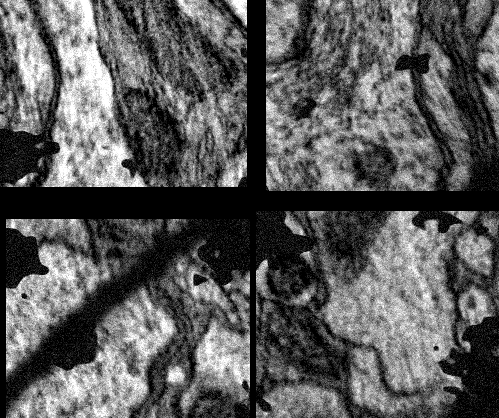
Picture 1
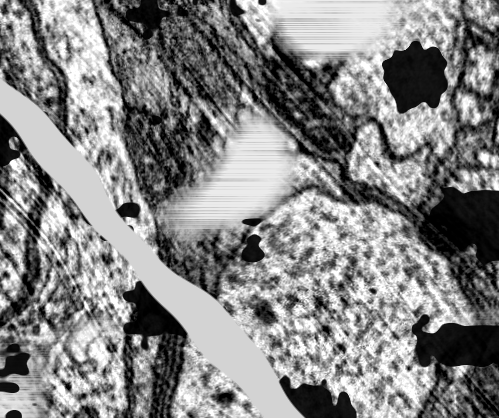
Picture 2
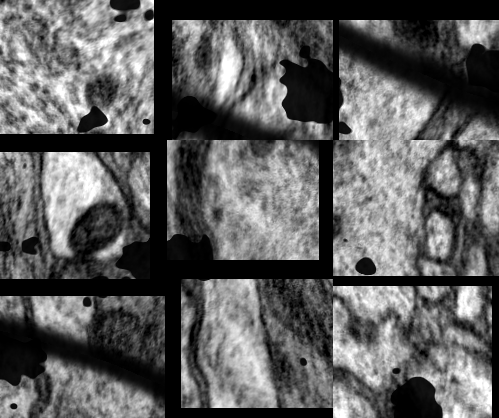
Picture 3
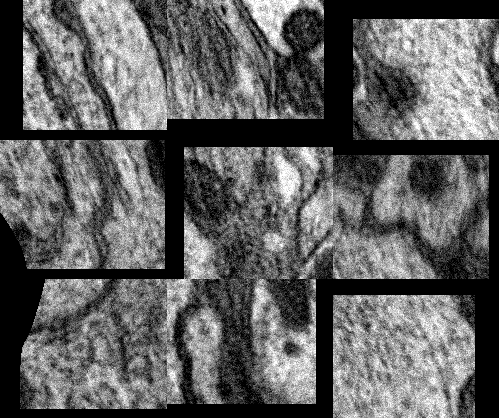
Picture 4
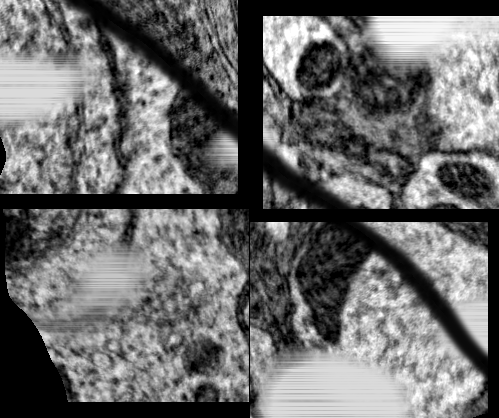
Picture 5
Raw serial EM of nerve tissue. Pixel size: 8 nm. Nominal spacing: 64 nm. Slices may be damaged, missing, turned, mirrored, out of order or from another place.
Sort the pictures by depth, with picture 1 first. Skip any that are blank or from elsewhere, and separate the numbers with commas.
1, 2, 3, 4, 5

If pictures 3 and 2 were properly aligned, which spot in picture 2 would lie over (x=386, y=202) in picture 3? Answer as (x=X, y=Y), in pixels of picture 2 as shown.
(x=424, y=27)

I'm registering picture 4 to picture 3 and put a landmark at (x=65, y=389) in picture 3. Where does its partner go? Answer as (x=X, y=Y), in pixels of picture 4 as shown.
(x=117, y=261)

